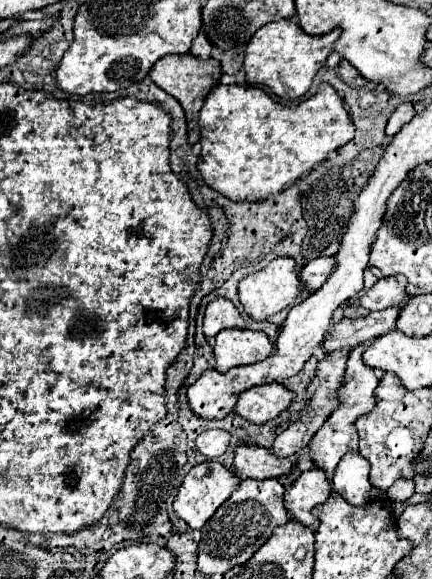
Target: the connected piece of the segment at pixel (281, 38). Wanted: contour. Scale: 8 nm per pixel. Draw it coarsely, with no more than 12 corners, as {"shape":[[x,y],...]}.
{"shape":[[294,19],[260,27],[246,81],[302,97],[340,29],[306,35]]}

